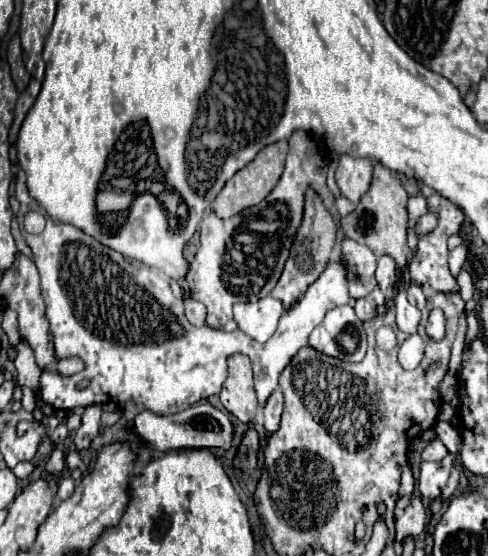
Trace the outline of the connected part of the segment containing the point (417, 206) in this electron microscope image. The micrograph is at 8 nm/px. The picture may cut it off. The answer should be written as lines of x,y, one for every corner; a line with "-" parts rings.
410,197
407,202
408,211
408,236
407,244
412,249
412,255
414,255
414,249
416,249
416,233
415,226
418,221
418,217
422,217
426,213
426,199
424,197

